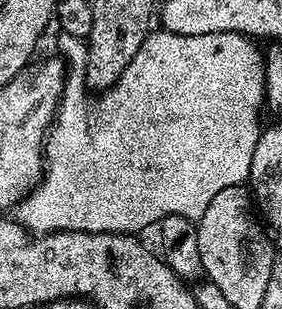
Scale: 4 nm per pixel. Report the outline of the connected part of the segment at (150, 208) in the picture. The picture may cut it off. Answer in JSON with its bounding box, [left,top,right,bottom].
[16,32,266,235]

